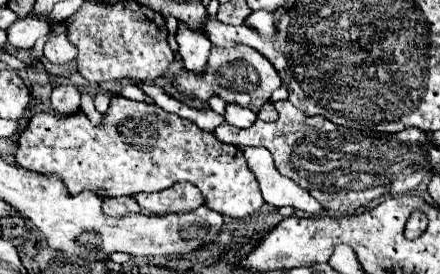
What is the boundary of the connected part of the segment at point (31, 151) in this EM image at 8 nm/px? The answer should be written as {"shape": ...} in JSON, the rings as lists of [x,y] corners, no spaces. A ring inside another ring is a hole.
{"shape":[[[120,95],[112,97],[108,111],[102,115],[102,125],[98,127],[92,125],[82,111],[70,115],[36,113],[28,123],[26,133],[22,133],[22,141],[18,141],[16,163],[38,173],[58,173],[66,181],[70,193],[88,189],[98,197],[122,197],[162,191],[178,181],[188,181],[202,191],[210,209],[228,217],[244,217],[264,205],[258,181],[254,179],[242,151],[236,145],[218,141],[212,133],[198,129],[192,121],[172,115],[154,103],[150,105],[146,101],[132,101]]]}

